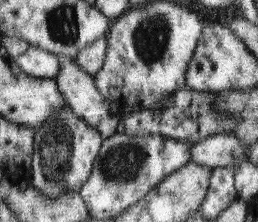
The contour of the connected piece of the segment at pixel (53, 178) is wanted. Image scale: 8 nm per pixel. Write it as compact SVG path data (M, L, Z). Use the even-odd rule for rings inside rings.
M65 105L59 115L53 115L36 128L35 150L31 161L31 183L45 197L60 197L67 191L78 190L86 183L103 142L100 132L78 117Z

